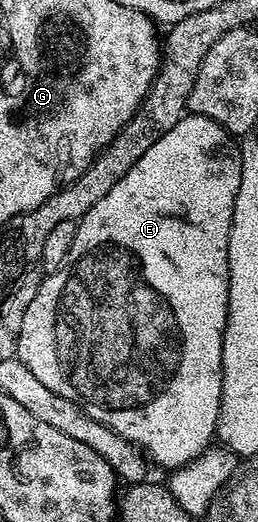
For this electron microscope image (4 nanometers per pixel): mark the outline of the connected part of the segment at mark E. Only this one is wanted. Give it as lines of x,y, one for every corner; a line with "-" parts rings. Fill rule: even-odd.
193,114
183,116
180,122
176,122
176,126
172,126
172,130
168,130
168,134
164,134
164,138
152,142
152,146
148,146
148,150
144,150
144,158
140,158
140,162
136,162
136,166
132,166
132,170
128,170
128,174
124,174
124,178
120,178
116,182
116,186
112,186
112,190
108,190
108,194
104,194
104,198
100,198
100,202
96,202
96,206
92,206
80,217
76,230
76,242
72,242
72,250
68,254
66,263
49,273
38,285
36,298
32,298
32,302
28,302
28,310
24,310
24,323
20,325
17,359
22,360
24,366
28,366
28,370
32,370
32,374
36,374
36,378
40,378
40,382
44,382
44,386
48,386
48,390
52,390
56,394
60,394
60,398
68,398
73,404
84,408
89,416
96,418
96,422
104,422
104,426
116,430
116,434
120,434
128,442
132,442
135,448
145,453
153,463
155,460
160,467
166,468
165,470
183,468
185,464
191,464
201,452
205,452
207,448
211,447
218,431
218,411
222,405
222,343
228,318
228,290
230,289
228,238
232,226
232,214
236,206
236,194
240,190
240,178
242,177
242,153
239,145
237,143
234,145
234,143
236,143
235,137
216,122
212,122
212,118

